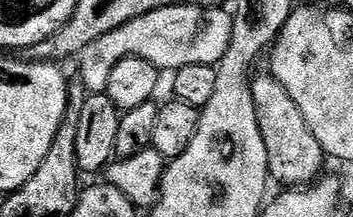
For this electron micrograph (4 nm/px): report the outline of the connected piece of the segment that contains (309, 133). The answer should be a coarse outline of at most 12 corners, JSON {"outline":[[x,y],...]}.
{"outline":[[270,74],[251,81],[270,179],[315,183],[324,171],[297,102]]}

